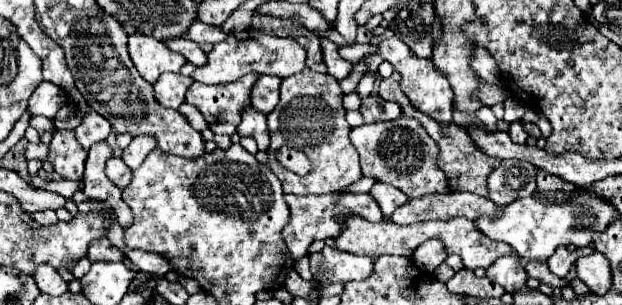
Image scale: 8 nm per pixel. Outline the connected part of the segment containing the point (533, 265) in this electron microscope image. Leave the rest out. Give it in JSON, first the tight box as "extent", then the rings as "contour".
{"extent":[526,261,568,287],"contour":[[[530,261],[530,263],[526,265],[526,273],[528,273],[528,277],[536,277],[536,279],[540,279],[542,283],[548,283],[548,285],[552,285],[552,287],[568,285],[566,279],[560,279],[560,277],[552,275],[550,269],[548,269],[548,265],[542,263],[542,261]]]}

